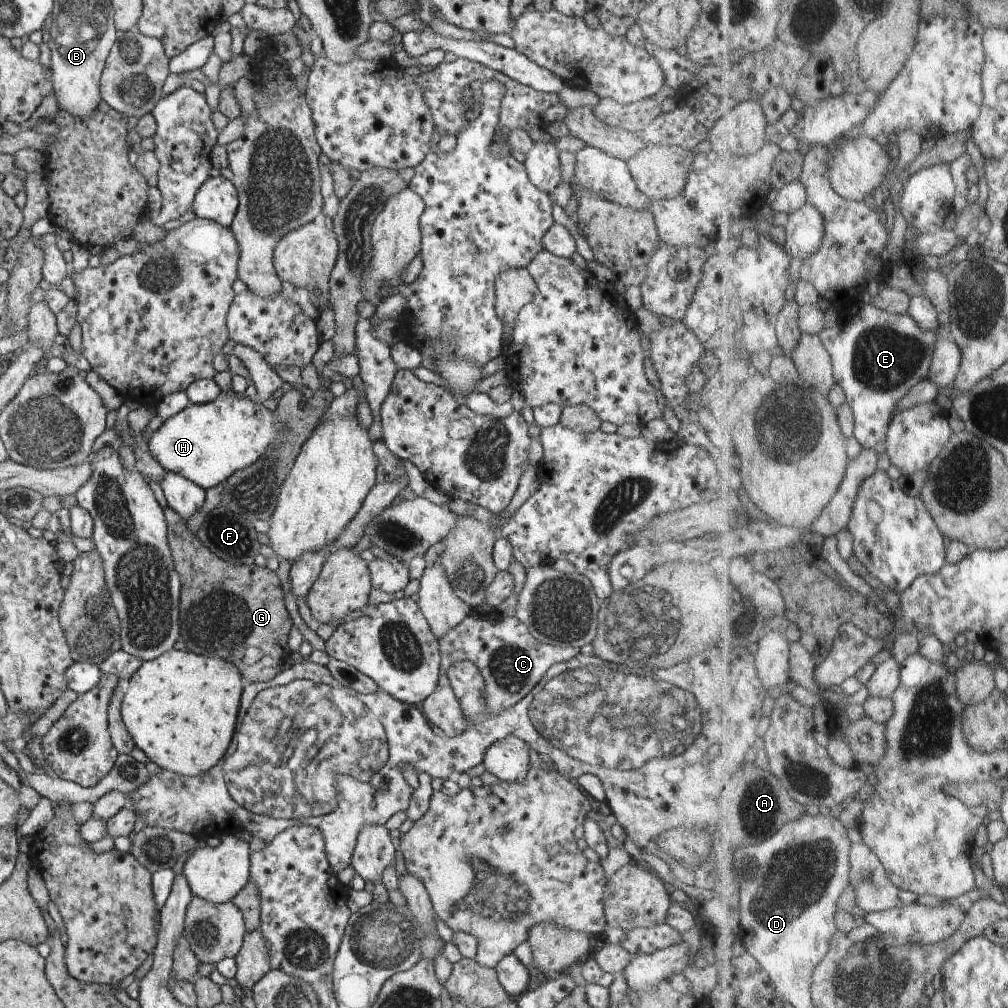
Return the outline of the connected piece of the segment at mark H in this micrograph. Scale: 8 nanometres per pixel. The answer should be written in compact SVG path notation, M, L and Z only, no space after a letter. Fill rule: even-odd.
M223 393L204 404L190 404L178 414L165 420L150 436L148 450L165 471L171 471L192 480L204 491L227 479L264 456L268 446L275 446L281 433L274 412L244 394Z

